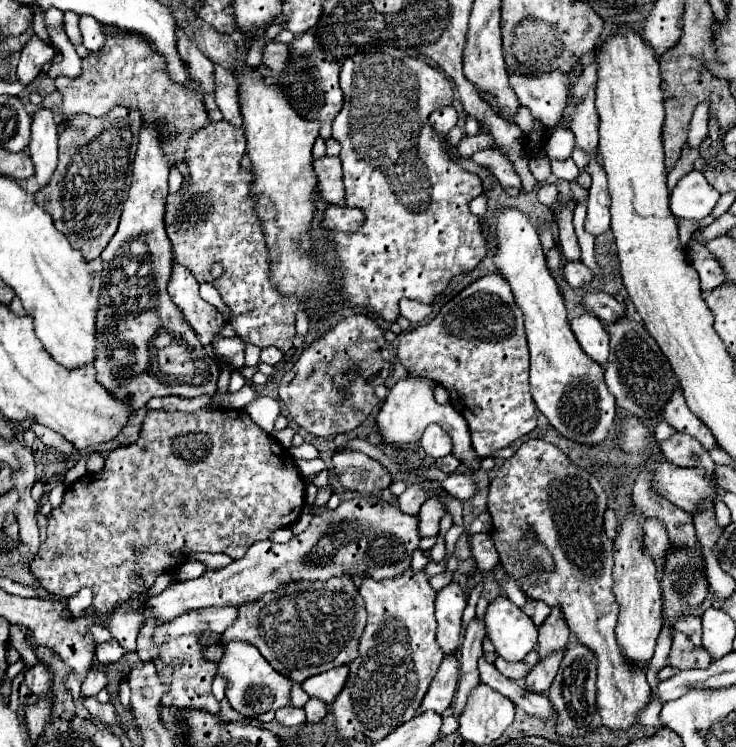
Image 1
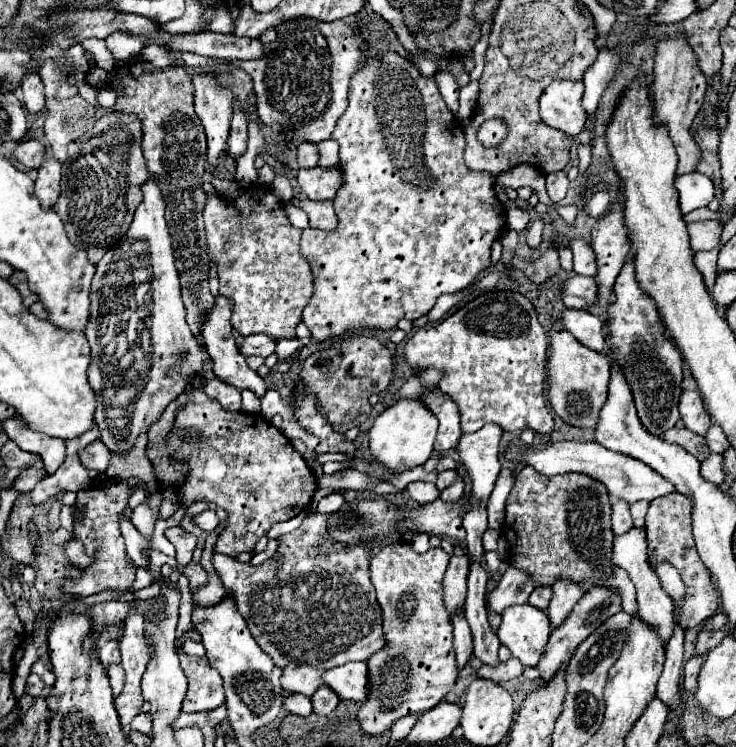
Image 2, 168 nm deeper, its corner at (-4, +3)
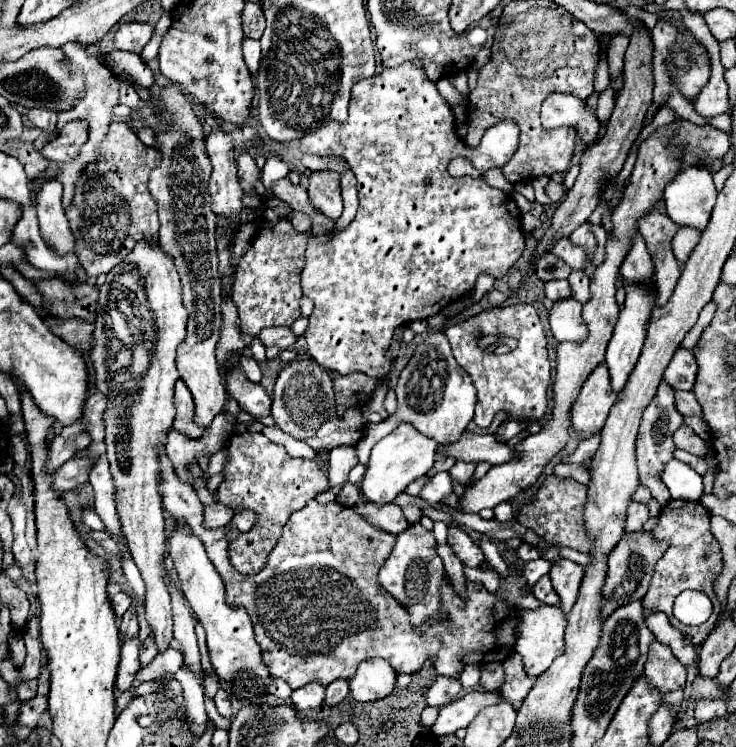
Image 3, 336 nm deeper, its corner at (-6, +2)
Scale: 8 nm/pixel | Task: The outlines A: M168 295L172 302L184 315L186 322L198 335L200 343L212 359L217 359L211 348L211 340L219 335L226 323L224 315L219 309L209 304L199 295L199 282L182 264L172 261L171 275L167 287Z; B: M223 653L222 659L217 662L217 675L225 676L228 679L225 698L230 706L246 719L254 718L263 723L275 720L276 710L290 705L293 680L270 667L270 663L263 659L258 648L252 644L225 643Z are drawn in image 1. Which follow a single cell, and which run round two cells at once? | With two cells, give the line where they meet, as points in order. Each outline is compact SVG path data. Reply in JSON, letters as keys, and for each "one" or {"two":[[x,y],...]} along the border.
{"A":"one","B":"one"}

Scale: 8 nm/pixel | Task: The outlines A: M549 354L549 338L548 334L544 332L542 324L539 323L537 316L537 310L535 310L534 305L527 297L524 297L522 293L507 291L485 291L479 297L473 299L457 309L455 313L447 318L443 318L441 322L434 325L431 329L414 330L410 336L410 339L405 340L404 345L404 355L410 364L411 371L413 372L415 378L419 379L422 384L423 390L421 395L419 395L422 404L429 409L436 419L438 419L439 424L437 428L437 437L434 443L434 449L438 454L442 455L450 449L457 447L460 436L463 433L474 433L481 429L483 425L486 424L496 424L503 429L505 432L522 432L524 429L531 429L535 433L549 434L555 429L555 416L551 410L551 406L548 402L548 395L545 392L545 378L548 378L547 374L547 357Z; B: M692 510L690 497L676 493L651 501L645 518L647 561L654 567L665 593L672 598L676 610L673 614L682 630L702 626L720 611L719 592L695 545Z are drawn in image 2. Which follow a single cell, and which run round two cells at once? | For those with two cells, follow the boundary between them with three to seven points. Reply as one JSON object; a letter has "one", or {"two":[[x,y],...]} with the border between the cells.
{"A":{"two":[[414,374],[431,367],[437,368],[443,374],[438,386],[457,404],[462,433]]},"B":{"two":[[653,566],[658,561],[666,561],[675,568],[681,578],[684,592],[674,603]]}}

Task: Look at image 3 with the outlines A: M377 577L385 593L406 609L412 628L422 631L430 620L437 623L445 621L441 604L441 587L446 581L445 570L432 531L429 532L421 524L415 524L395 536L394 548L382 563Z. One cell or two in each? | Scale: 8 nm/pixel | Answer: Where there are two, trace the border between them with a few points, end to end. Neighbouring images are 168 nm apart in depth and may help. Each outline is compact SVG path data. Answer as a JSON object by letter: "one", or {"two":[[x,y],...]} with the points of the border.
{"A":"one"}

